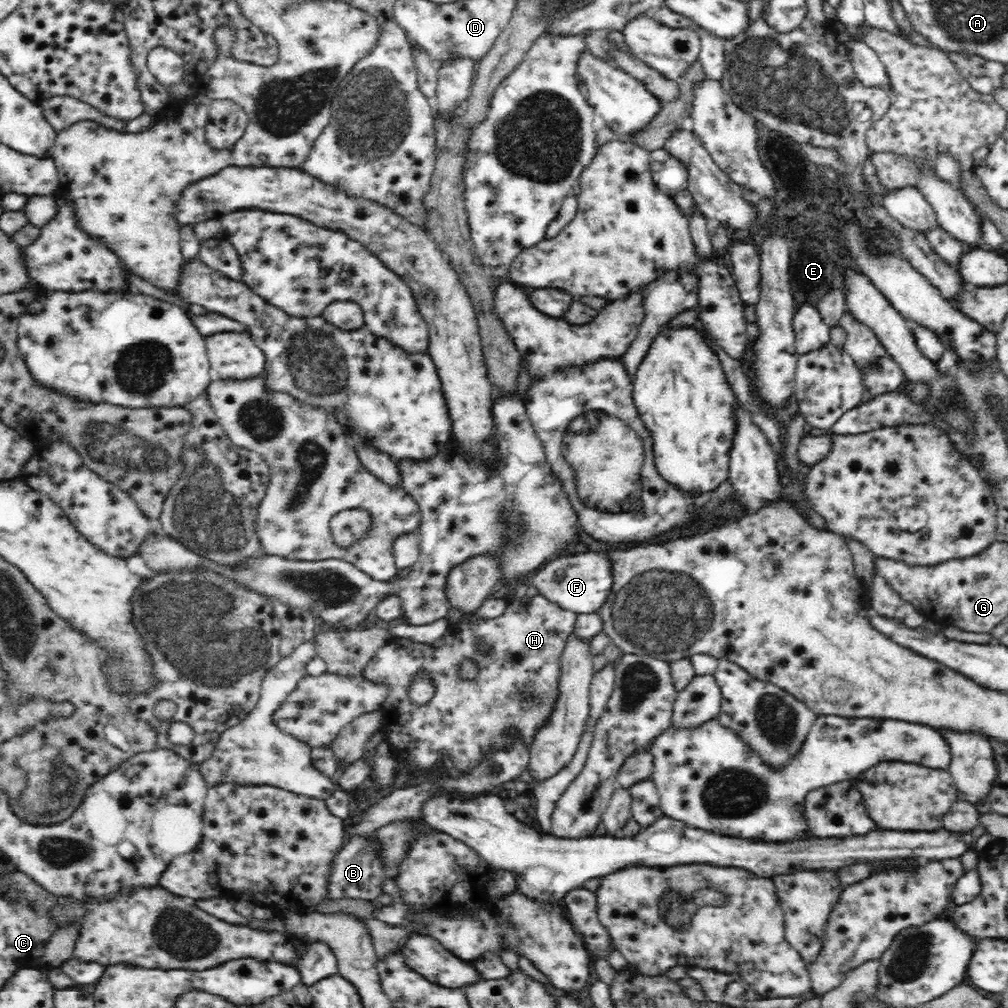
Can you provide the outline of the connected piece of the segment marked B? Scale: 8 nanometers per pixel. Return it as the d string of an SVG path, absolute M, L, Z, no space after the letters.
M368 837L354 838L337 852L331 864L331 874L329 876L329 896L330 899L364 899L374 901L378 894L382 894L382 878L384 878L384 868L381 866L381 859L376 850L378 845L367 841Z

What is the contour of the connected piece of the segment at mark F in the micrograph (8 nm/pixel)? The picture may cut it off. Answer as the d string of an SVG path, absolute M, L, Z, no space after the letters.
M576 554L550 560L542 566L532 578L540 595L560 605L560 608L579 614L600 613L605 602L610 598L613 589L613 574L611 564L602 554Z

